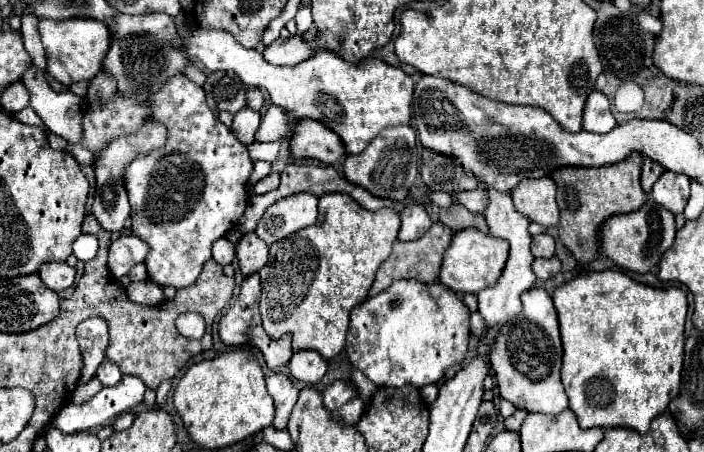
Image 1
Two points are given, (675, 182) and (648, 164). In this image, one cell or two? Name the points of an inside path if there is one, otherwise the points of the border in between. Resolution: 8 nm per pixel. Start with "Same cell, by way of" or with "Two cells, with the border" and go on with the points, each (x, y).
Two cells, with the border (651, 197), (653, 185), (655, 184), (655, 181), (657, 181), (657, 179), (661, 176), (661, 173), (663, 173), (664, 170)

